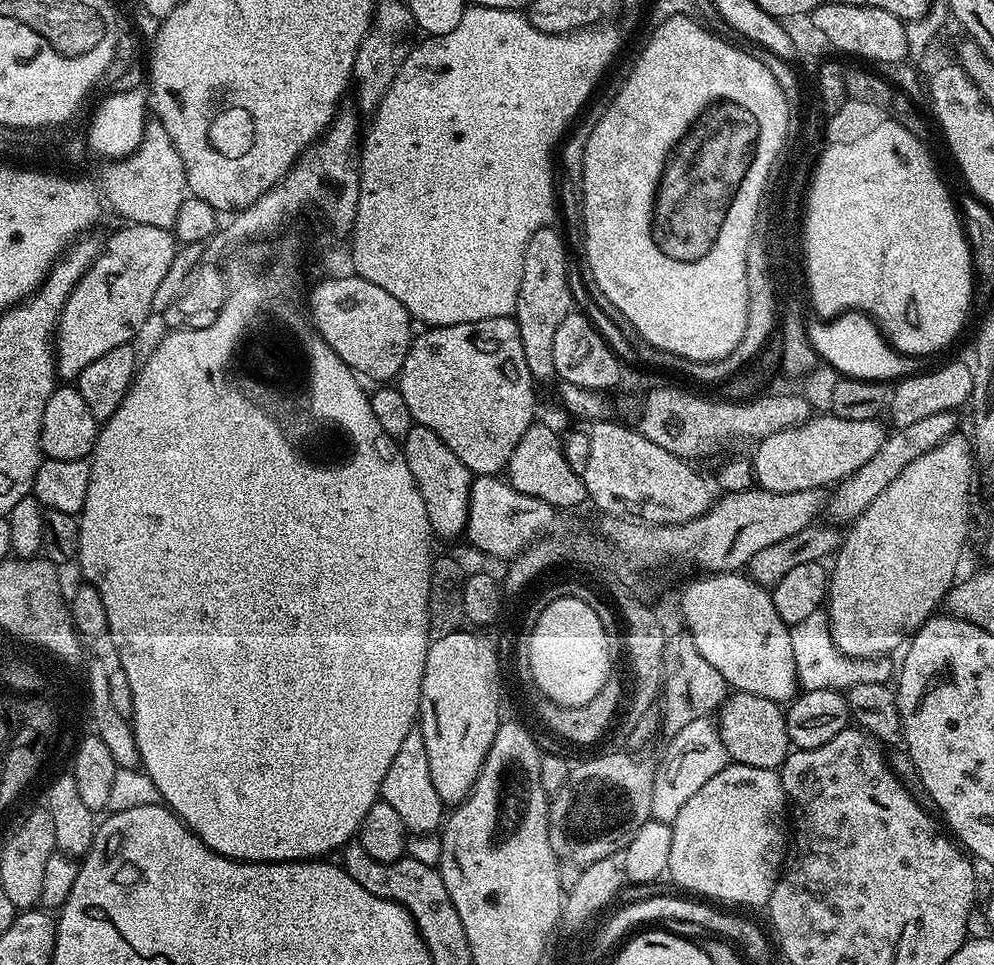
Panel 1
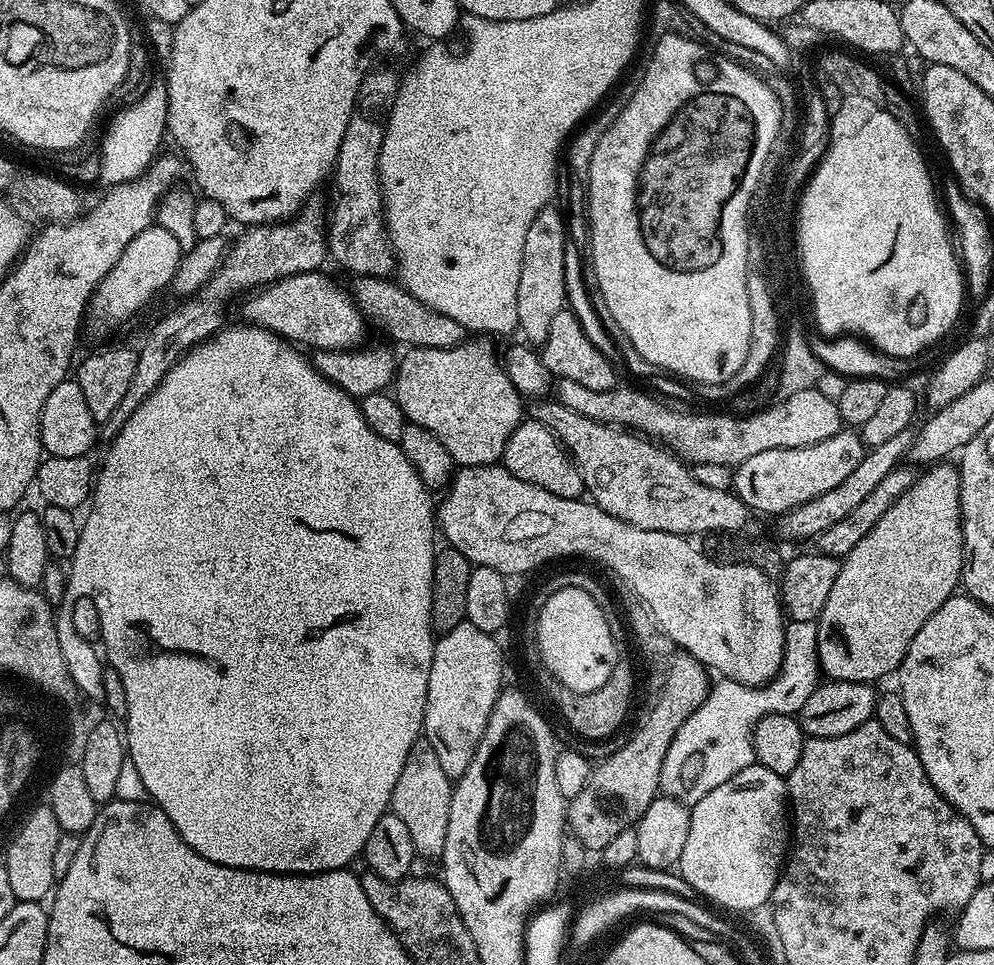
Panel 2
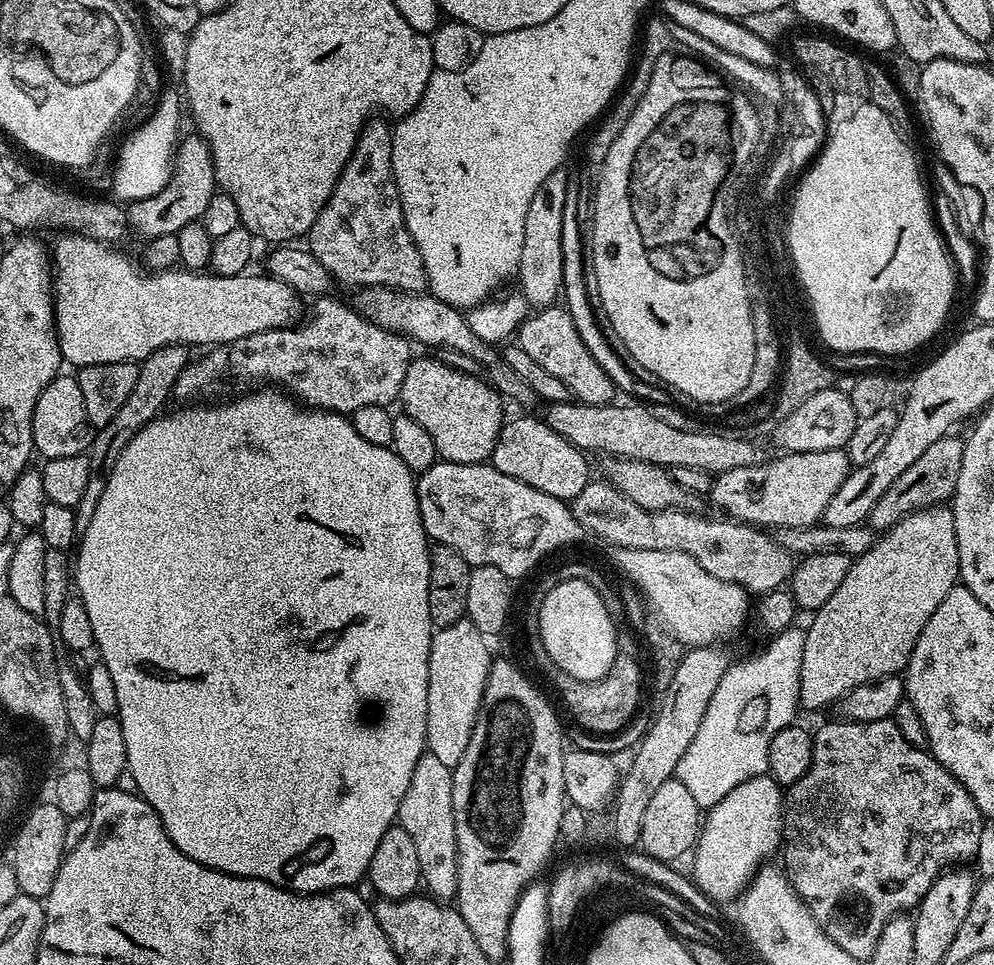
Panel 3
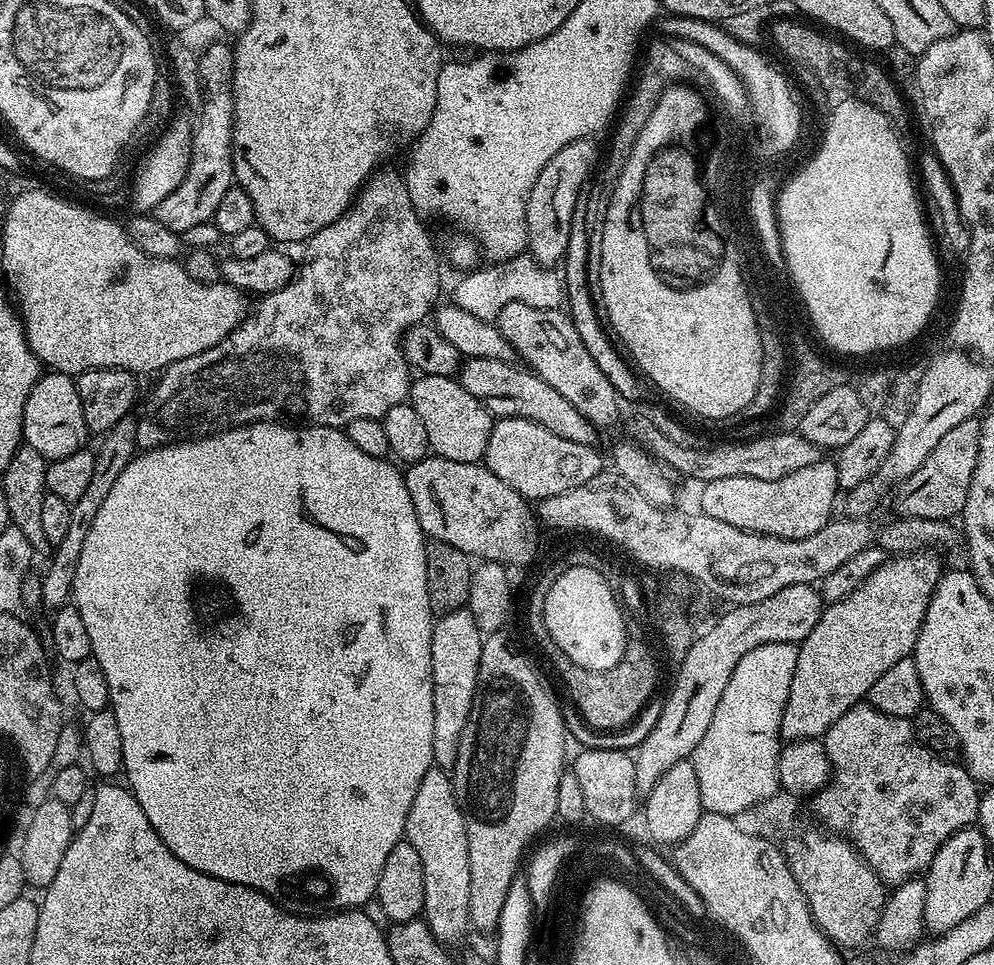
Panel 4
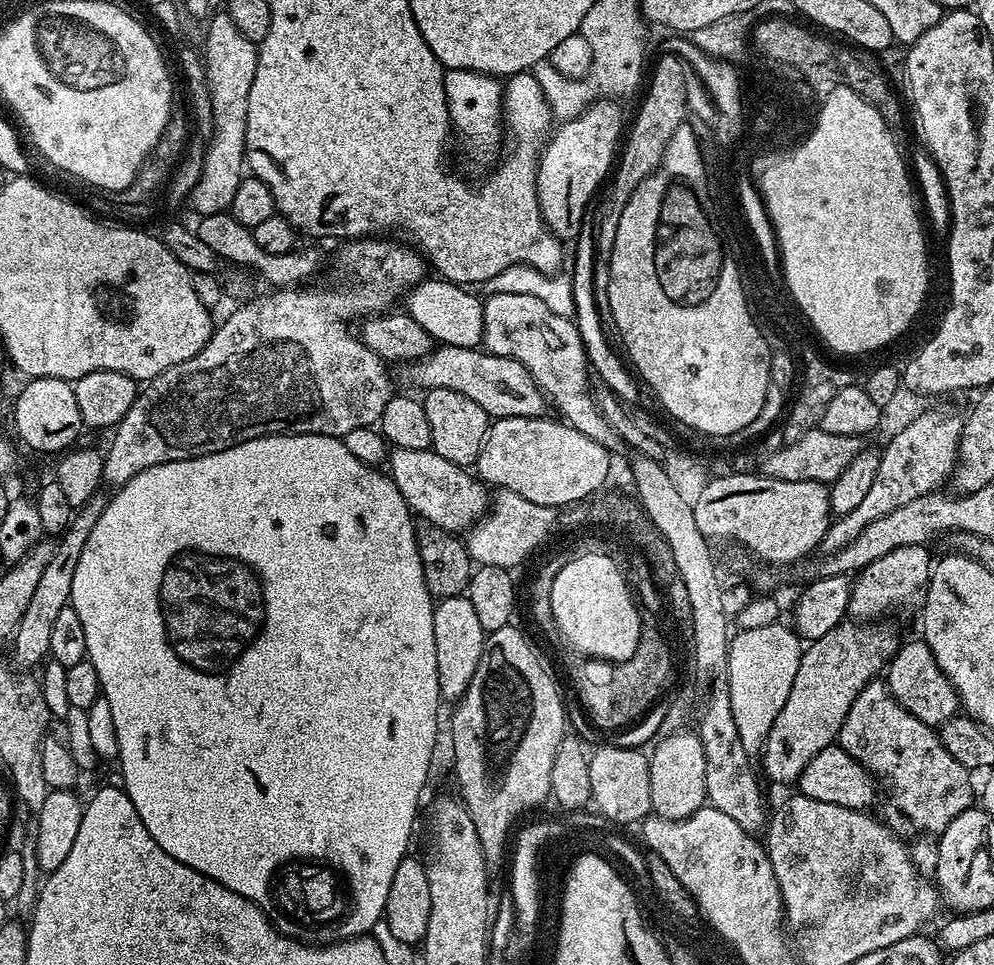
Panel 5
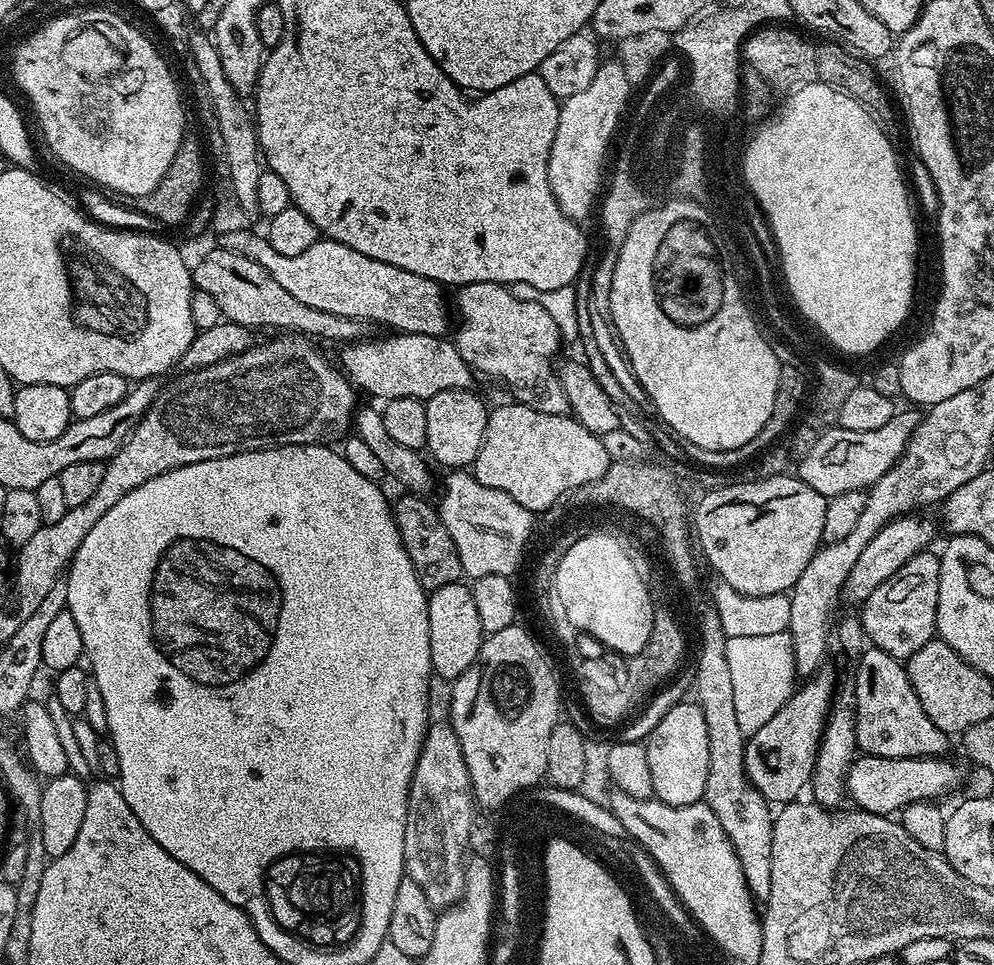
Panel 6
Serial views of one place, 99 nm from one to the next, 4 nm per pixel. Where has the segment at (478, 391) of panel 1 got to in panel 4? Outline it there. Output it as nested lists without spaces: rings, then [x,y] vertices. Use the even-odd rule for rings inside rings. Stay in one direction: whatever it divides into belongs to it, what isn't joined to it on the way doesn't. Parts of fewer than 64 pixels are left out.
[[[417,375],[408,389],[408,400],[418,418],[422,418],[428,447],[435,455],[450,458],[450,462],[478,464],[483,461],[494,417],[486,410],[486,406],[482,406],[482,402],[478,402],[478,398],[474,398],[474,394],[460,385],[459,379]]]

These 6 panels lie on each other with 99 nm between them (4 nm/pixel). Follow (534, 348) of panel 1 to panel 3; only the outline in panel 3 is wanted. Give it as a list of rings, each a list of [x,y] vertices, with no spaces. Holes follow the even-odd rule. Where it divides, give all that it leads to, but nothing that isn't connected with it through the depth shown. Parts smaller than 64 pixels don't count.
[[[561,170],[550,174],[550,178],[546,178],[546,182],[538,186],[538,194],[534,194],[534,199],[530,201],[530,210],[526,210],[526,234],[522,234],[522,262],[518,273],[518,288],[528,299],[529,305],[537,309],[555,305],[562,296],[562,222],[570,183],[570,177],[566,172]]]

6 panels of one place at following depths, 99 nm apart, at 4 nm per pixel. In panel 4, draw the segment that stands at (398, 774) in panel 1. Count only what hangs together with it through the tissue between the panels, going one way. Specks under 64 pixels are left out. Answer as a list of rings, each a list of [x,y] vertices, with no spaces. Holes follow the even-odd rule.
[[[433,766],[422,778],[418,794],[410,802],[410,814],[406,814],[404,839],[418,853],[426,878],[422,919],[441,944],[452,946],[470,932],[470,846],[466,842],[464,812],[445,769]]]

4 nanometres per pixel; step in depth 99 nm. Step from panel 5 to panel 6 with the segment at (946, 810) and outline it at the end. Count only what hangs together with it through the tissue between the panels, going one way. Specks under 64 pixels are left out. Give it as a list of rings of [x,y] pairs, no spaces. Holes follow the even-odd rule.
[[[865,647],[856,664],[856,747],[861,753],[886,758],[910,758],[911,756],[943,757],[948,748],[949,733],[938,730],[930,718],[926,718],[926,710],[922,710],[922,702],[918,702],[918,694],[914,694],[914,686],[910,686],[908,669],[901,661],[894,659],[886,650]]]

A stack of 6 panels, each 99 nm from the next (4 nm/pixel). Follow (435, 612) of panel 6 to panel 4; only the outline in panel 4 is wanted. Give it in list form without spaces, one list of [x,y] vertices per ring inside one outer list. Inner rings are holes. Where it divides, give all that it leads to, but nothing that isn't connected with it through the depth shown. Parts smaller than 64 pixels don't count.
[[[467,607],[443,613],[433,623],[430,658],[432,659],[432,689],[434,690],[434,754],[435,767],[452,769],[458,762],[458,746],[462,730],[470,718],[476,693],[480,655],[484,645],[482,633]]]

